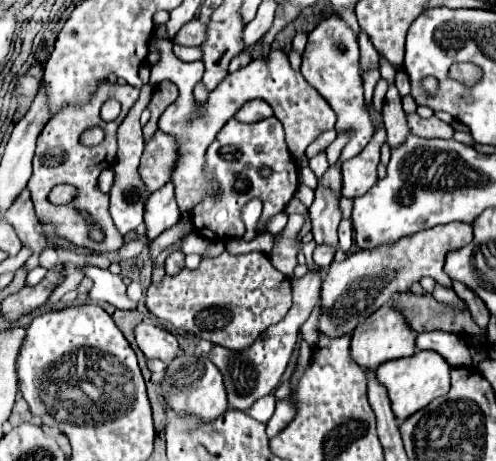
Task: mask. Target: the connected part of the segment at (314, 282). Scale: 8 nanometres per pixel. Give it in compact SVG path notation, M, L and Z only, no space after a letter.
M309 269L307 275L303 275L301 279L293 279L293 307L283 317L283 321L279 321L277 325L271 325L271 329L265 329L259 335L259 341L255 341L255 345L251 345L251 349L233 351L233 349L223 349L221 345L213 345L209 359L223 373L229 409L247 411L257 399L273 393L273 389L279 385L281 375L289 363L291 351L297 345L299 327L309 319L313 307L319 303L321 281L323 281L321 273L313 271L313 269Z

